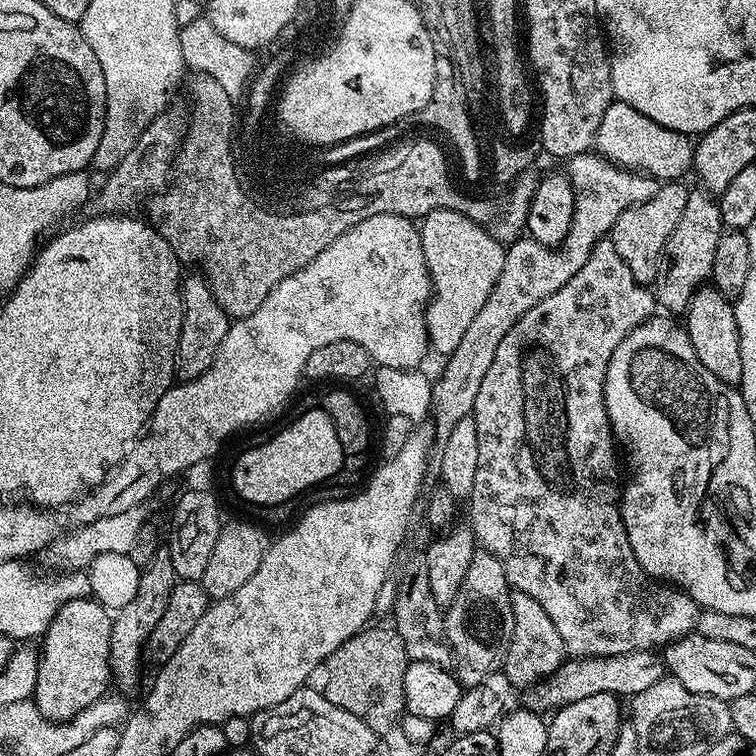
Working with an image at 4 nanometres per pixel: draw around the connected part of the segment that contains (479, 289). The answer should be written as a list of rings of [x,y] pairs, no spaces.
[[[449,208],[434,210],[424,216],[418,231],[433,290],[425,312],[429,345],[434,352],[447,356],[458,348],[467,327],[482,310],[494,283],[498,282],[507,249],[492,236],[489,229]]]

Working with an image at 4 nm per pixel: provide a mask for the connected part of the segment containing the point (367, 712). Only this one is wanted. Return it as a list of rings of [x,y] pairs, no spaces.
[[[369,626],[354,634],[334,654],[330,654],[316,667],[314,687],[334,706],[350,710],[354,718],[362,718],[370,730],[388,734],[392,727],[401,723],[405,715],[404,687],[406,666],[409,664],[408,651],[395,627],[375,628]]]

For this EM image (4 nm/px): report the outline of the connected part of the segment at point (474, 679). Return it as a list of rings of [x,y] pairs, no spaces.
[[[477,550],[474,558],[470,558],[466,578],[462,578],[462,586],[458,586],[458,594],[444,618],[444,633],[452,647],[456,679],[464,688],[478,686],[486,674],[497,671],[503,665],[508,643],[514,634],[513,591],[500,559],[489,552]]]

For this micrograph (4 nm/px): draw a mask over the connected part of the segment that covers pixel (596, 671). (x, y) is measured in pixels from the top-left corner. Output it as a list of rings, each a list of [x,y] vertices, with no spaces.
[[[659,651],[631,652],[617,656],[581,656],[565,659],[560,669],[547,680],[531,685],[523,693],[523,707],[539,714],[548,714],[570,702],[590,698],[590,694],[608,692],[617,698],[631,698],[654,686],[654,682],[665,679],[666,665]]]

